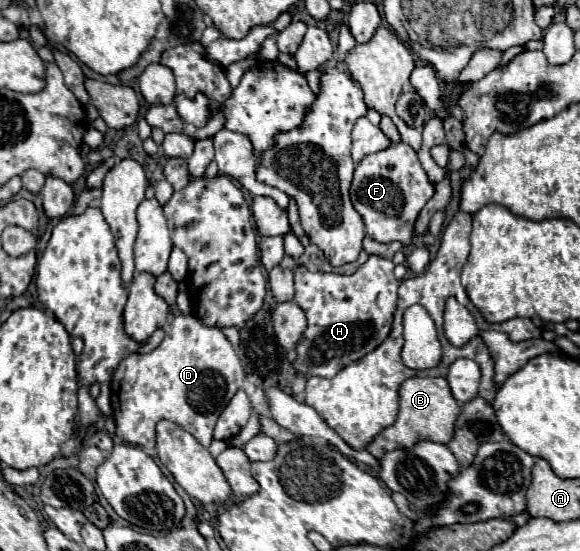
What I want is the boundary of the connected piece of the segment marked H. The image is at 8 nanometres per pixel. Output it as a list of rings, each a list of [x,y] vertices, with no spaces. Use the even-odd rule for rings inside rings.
[[[370,256],[350,276],[310,272],[304,266],[294,268],[294,302],[306,312],[308,318],[308,326],[296,344],[298,358],[292,364],[296,374],[304,378],[332,378],[344,366],[360,360],[380,346],[392,330],[398,284],[392,260],[382,256]]]

